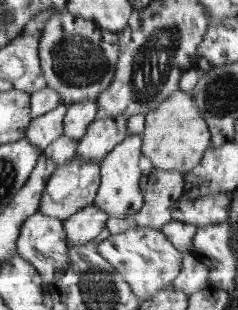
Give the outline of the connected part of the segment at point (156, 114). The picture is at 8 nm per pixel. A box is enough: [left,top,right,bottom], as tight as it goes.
[142,89,213,173]

